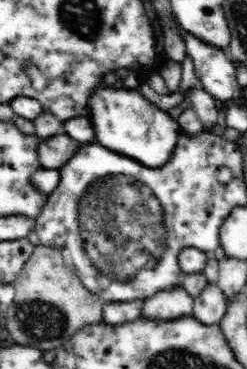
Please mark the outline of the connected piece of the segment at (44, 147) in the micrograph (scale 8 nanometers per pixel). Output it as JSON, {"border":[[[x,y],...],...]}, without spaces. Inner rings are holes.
{"border":[[[68,134],[53,135],[48,138],[40,139],[38,144],[38,162],[42,165],[43,169],[56,170],[60,167],[66,166],[66,163],[70,159],[74,158],[74,153],[78,153],[78,149],[81,149],[82,143],[72,139]]]}

